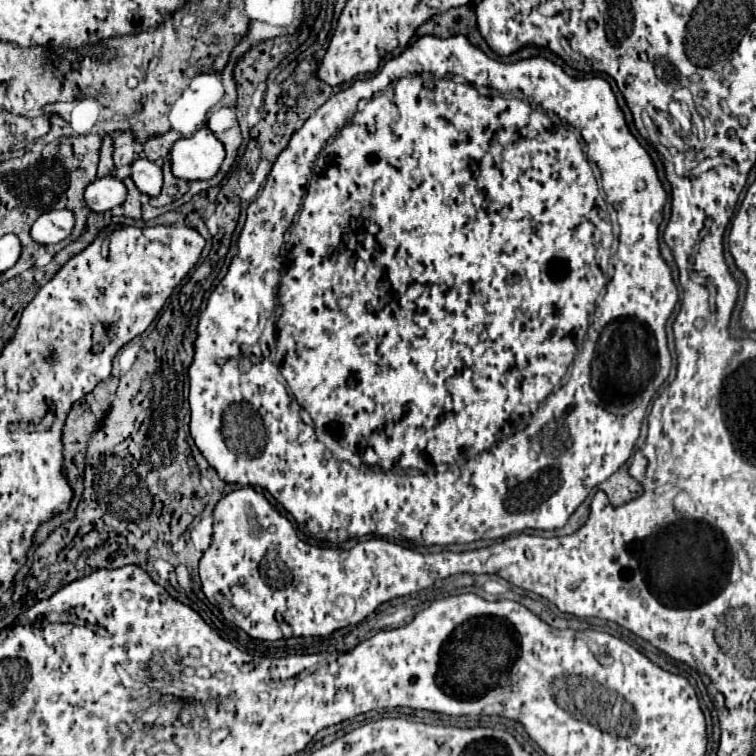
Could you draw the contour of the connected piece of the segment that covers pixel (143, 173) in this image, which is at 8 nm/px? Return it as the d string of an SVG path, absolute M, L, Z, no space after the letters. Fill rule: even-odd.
M139 158L131 166L131 180L135 182L137 190L149 196L159 196L163 186L163 174L161 168L155 162L149 162L147 158Z

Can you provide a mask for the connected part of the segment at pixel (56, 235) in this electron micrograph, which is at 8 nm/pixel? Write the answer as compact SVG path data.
M51 210L41 214L31 226L31 238L37 244L55 244L67 238L73 230L75 218L71 210Z

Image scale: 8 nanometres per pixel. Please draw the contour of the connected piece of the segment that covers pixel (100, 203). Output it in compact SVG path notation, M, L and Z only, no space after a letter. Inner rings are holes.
M115 176L97 178L85 188L85 202L93 212L107 212L113 206L123 204L125 198L127 198L127 188Z

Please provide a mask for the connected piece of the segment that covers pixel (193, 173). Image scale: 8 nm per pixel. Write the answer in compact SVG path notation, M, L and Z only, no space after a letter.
M203 126L189 138L179 138L171 150L173 176L183 180L209 180L225 158L223 144Z

